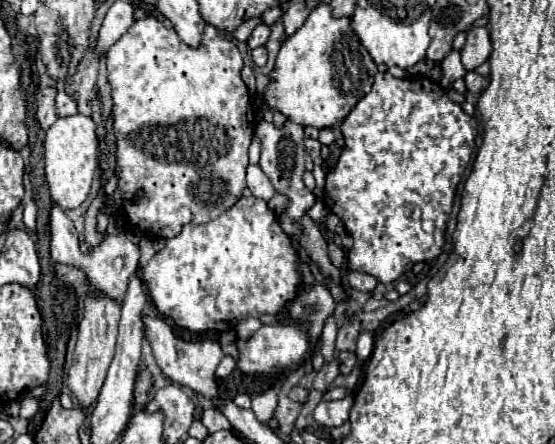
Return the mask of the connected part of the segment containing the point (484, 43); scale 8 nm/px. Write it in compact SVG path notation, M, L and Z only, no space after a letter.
M472 27L466 37L466 45L462 47L462 65L466 71L476 69L482 65L492 53L490 31L486 27Z

